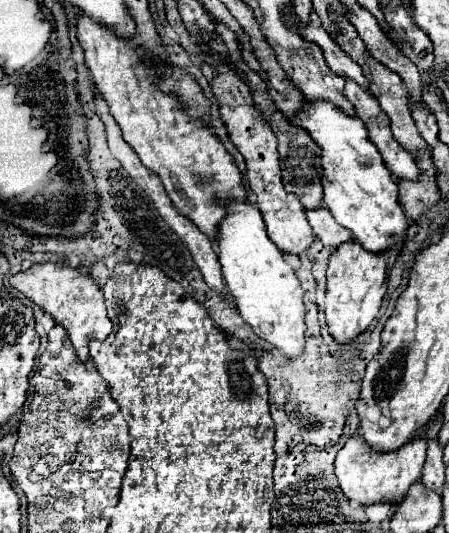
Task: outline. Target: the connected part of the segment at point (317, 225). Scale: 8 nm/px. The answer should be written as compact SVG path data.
M326 208L310 210L310 212L306 212L306 216L308 216L308 222L310 222L314 234L322 240L322 244L328 250L334 252L340 244L352 242L352 234L344 226L340 226Z

